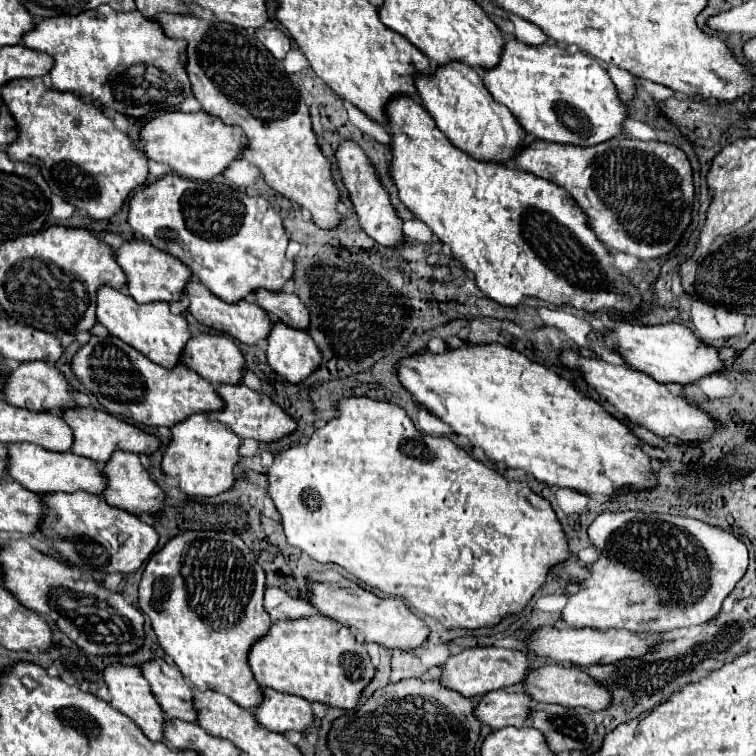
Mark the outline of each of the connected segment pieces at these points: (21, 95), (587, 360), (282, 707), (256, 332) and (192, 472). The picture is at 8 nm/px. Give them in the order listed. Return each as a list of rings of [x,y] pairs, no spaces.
[[[21,79],[1,87],[1,95],[19,125],[19,137],[7,147],[7,155],[15,161],[41,167],[41,175],[49,183],[51,191],[75,209],[85,211],[91,219],[109,219],[123,207],[129,193],[147,181],[147,157],[137,151],[131,139],[119,131],[109,117],[93,103],[85,103],[73,93],[49,89],[43,79]]]
[[[571,349],[561,355],[561,361],[571,369],[579,369],[583,373],[585,381],[589,383],[589,387],[595,389],[601,397],[605,397],[631,423],[637,423],[663,439],[675,437],[683,443],[699,443],[699,441],[707,441],[711,437],[713,429],[717,427],[717,421],[709,413],[699,409],[697,405],[689,403],[685,397],[673,395],[667,389],[667,385],[657,383],[647,373],[639,373],[629,367],[617,367],[617,365],[605,363],[603,359],[597,359],[597,357],[583,357]]]
[[[263,689],[263,695],[265,699],[255,709],[255,717],[265,729],[273,733],[305,733],[313,725],[313,711],[309,701],[273,689]]]
[[[191,281],[185,289],[185,295],[189,297],[191,305],[189,305],[189,313],[203,325],[207,325],[209,329],[213,331],[219,331],[223,335],[229,335],[229,337],[235,337],[237,341],[245,343],[245,345],[257,345],[257,341],[261,339],[267,339],[271,327],[273,327],[273,317],[263,311],[257,303],[251,303],[251,301],[239,301],[235,305],[229,305],[229,303],[223,303],[219,297],[211,295],[211,291],[207,291],[207,287],[203,287],[203,283],[199,281]]]
[[[191,415],[183,423],[175,425],[173,439],[163,455],[163,471],[179,481],[179,487],[187,495],[195,497],[215,497],[229,491],[237,479],[237,467],[241,461],[239,447],[241,439],[223,427],[219,421],[211,421],[207,415]]]

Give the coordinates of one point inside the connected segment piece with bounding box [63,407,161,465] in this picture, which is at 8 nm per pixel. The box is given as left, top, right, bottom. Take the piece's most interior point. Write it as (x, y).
(98, 435)

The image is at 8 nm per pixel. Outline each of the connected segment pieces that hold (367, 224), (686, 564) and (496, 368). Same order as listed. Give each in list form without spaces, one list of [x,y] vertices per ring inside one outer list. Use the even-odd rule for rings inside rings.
[[[343,141],[335,153],[337,157],[337,165],[339,165],[339,173],[343,175],[343,183],[349,191],[351,203],[355,205],[355,213],[359,217],[359,223],[363,227],[363,231],[375,239],[379,245],[387,247],[387,249],[397,249],[401,245],[405,245],[405,235],[401,229],[401,219],[395,211],[395,207],[391,205],[389,193],[383,189],[381,179],[377,175],[377,169],[371,165],[369,157],[363,153],[363,149],[353,143],[353,141]]]
[[[623,511],[623,513],[601,513],[589,527],[589,537],[591,537],[591,543],[601,551],[601,557],[591,565],[591,577],[587,581],[583,581],[583,589],[577,591],[575,595],[569,595],[569,603],[567,607],[563,609],[563,621],[569,625],[569,627],[577,627],[577,629],[585,629],[585,627],[593,627],[593,629],[609,629],[609,627],[615,627],[615,629],[627,629],[627,631],[647,631],[647,633],[653,633],[653,631],[671,631],[671,629],[677,629],[677,627],[691,627],[691,625],[703,625],[707,621],[711,621],[725,597],[733,591],[733,587],[737,585],[737,581],[745,575],[747,571],[747,547],[731,533],[719,529],[719,527],[713,527],[713,525],[707,525],[699,519],[691,519],[691,517],[675,517],[675,515],[645,515],[645,513],[635,513],[635,511]]]
[[[491,343],[463,345],[461,349],[449,349],[445,355],[425,351],[403,359],[399,381],[435,417],[451,425],[457,435],[481,447],[491,461],[505,461],[507,467],[523,469],[537,481],[605,497],[613,497],[617,491],[649,489],[657,485],[649,455],[643,453],[641,441],[625,423],[617,421],[591,397],[579,393],[567,379],[533,363],[515,349]]]

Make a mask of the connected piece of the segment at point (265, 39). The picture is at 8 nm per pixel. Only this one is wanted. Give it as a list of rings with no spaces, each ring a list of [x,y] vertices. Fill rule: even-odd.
[[[259,29],[257,39],[271,51],[271,55],[275,55],[275,59],[285,59],[291,49],[291,39],[281,29]]]

